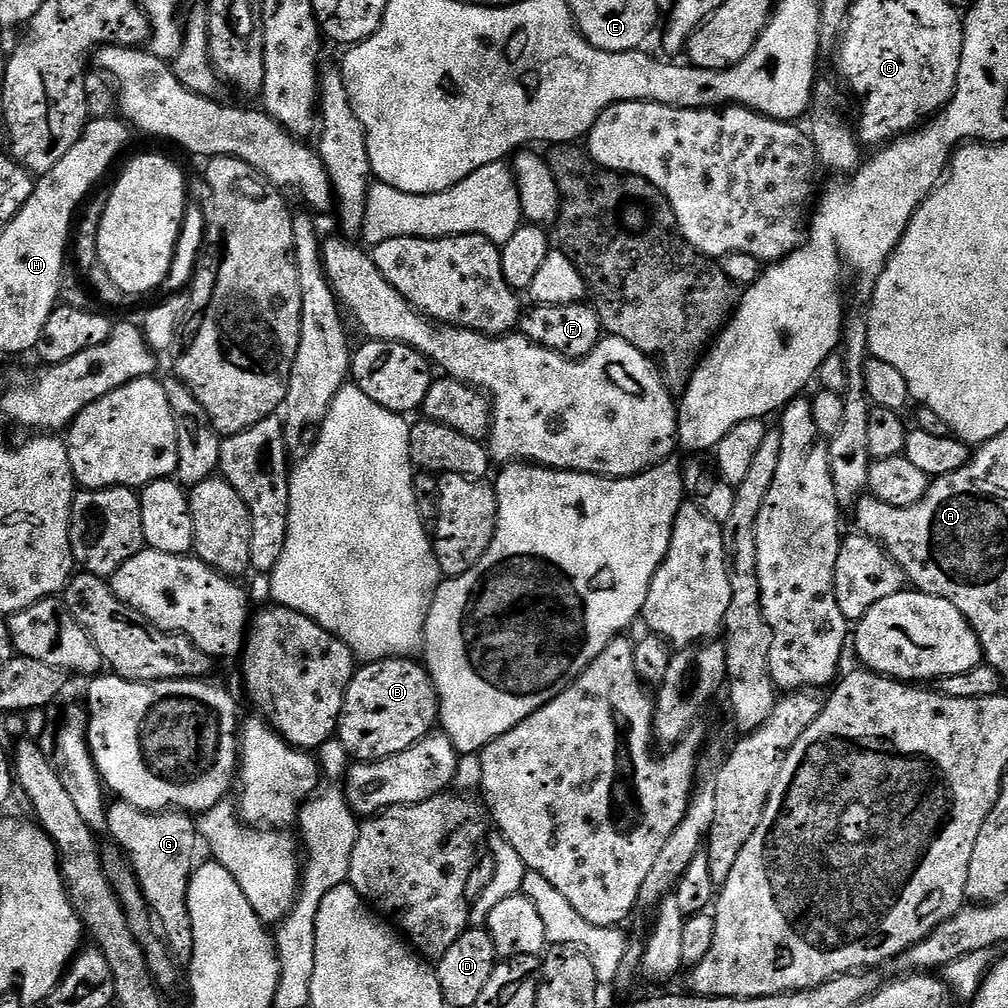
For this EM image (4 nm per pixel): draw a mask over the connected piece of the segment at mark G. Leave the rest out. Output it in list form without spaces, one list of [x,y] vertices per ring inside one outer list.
[[[119,798],[113,799],[107,805],[107,816],[107,835],[110,834],[116,839],[113,840],[115,847],[132,861],[142,894],[152,907],[152,913],[160,921],[160,930],[168,942],[169,950],[177,961],[191,961],[194,926],[190,922],[188,909],[188,883],[197,863],[197,821],[187,812],[147,812],[138,806],[130,806],[130,802]]]

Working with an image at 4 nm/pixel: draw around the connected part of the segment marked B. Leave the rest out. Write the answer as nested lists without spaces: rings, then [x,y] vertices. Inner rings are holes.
[[[396,656],[393,660],[374,660],[365,663],[363,666],[357,667],[352,674],[352,681],[346,690],[346,698],[342,706],[342,714],[340,715],[340,727],[338,729],[338,738],[342,742],[342,746],[346,746],[349,757],[355,758],[360,762],[367,762],[370,760],[381,760],[387,756],[398,754],[402,750],[406,750],[410,746],[414,746],[414,742],[418,742],[422,737],[428,735],[437,727],[438,717],[440,715],[440,701],[436,699],[436,687],[432,684],[432,676],[428,672],[427,667],[423,663],[417,662],[412,658],[405,658]]]

